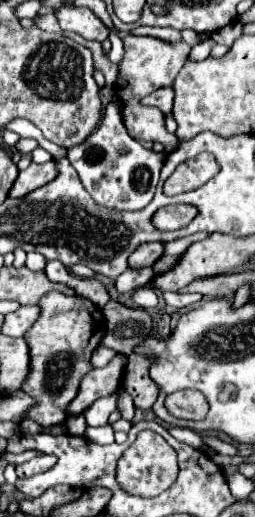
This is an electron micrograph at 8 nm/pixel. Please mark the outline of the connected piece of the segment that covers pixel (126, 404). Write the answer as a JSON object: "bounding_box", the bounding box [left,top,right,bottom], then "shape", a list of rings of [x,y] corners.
{"bounding_box":[117,391,136,421],"shape":[[[126,391],[120,395],[117,409],[120,411],[122,418],[128,421],[133,420],[136,409],[132,397]]]}

